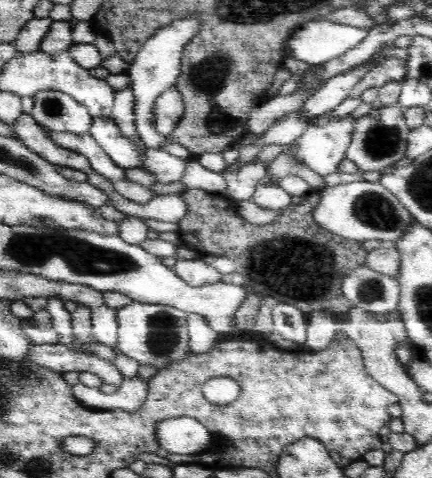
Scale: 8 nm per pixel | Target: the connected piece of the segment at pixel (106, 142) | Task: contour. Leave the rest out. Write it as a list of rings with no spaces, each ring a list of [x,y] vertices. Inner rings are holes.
[[[93,117],[89,133],[107,152],[112,162],[120,168],[131,169],[141,165],[143,158],[141,158],[139,148],[119,131],[114,119]]]

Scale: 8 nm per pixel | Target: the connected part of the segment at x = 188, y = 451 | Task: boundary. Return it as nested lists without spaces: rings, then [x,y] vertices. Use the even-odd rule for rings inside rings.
[[[192,416],[159,420],[155,433],[164,450],[186,458],[206,450],[212,443],[210,431]]]

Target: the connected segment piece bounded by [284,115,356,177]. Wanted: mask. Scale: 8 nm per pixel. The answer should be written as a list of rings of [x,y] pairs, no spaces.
[[[346,115],[322,126],[310,124],[296,142],[284,145],[284,151],[296,155],[300,163],[323,177],[338,172],[338,166],[346,159],[346,150],[352,142],[354,122],[356,119]]]

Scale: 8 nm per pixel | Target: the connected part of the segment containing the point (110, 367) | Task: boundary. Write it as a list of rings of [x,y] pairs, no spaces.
[[[60,343],[38,344],[30,346],[24,359],[52,371],[66,372],[92,372],[102,379],[102,382],[116,385],[118,389],[123,381],[120,370],[110,361],[83,350],[80,345],[66,347]]]

